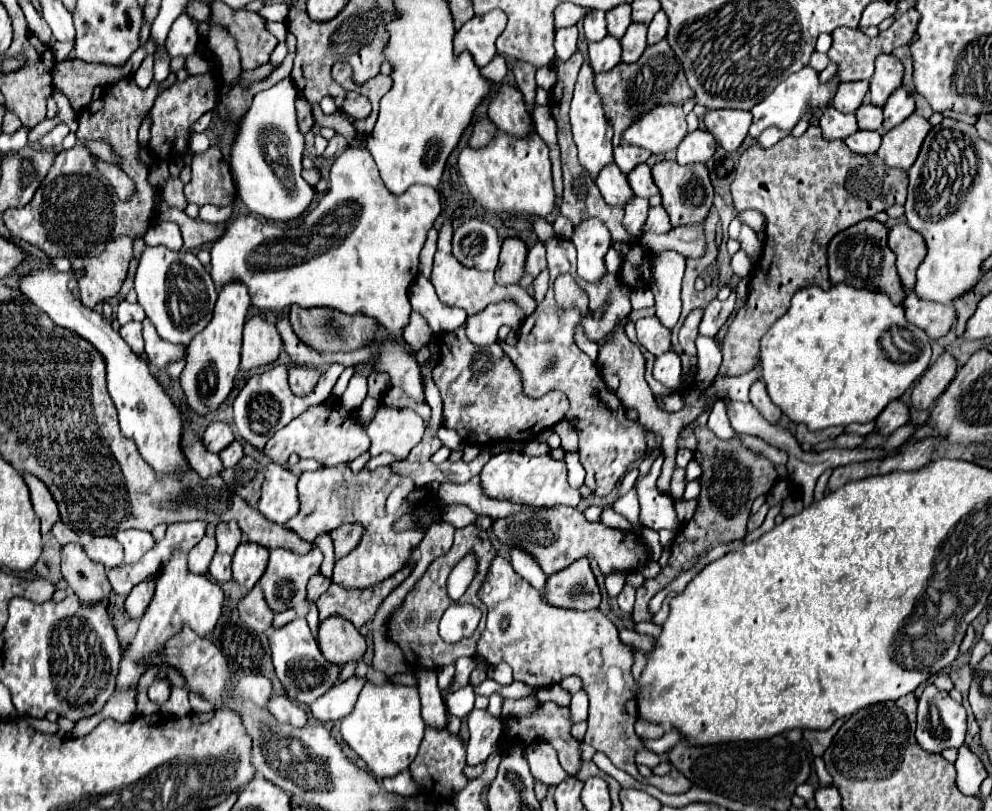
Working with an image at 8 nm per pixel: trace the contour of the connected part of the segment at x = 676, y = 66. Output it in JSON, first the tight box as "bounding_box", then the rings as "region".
{"bounding_box":[595,39,693,145],"region":[[[667,39],[649,45],[645,49],[645,53],[641,55],[639,61],[625,65],[619,63],[615,65],[611,71],[605,73],[597,73],[595,75],[595,87],[601,95],[601,103],[605,109],[607,119],[611,121],[615,135],[613,135],[613,145],[619,145],[621,141],[621,133],[635,121],[639,119],[641,113],[651,111],[657,105],[665,105],[665,103],[681,103],[693,97],[691,87],[687,85],[683,67],[679,63],[679,59],[675,57],[673,49],[669,47]]]}

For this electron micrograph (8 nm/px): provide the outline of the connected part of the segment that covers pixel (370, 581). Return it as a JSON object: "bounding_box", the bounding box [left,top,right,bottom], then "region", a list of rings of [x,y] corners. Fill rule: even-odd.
{"bounding_box":[285,463,437,589],"region":[[[347,463],[337,467],[321,467],[317,471],[305,471],[297,481],[301,509],[293,519],[285,523],[285,527],[313,545],[321,533],[329,533],[343,523],[361,525],[363,537],[347,557],[335,563],[333,581],[345,589],[367,589],[409,565],[409,551],[419,545],[431,523],[431,517],[435,515],[429,509],[437,503],[437,495],[427,489],[425,497],[409,503],[409,497],[415,489],[417,485],[409,477],[391,473],[391,467],[379,467],[375,471],[363,469],[357,475],[349,469]],[[407,513],[417,515],[419,523],[407,531],[395,531],[395,521]]]}

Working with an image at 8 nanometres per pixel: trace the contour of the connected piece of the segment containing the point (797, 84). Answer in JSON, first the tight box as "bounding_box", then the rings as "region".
{"bounding_box":[749,67,837,137],"region":[[[803,67],[801,71],[793,73],[791,77],[787,77],[771,95],[767,95],[761,103],[757,103],[751,113],[753,113],[753,125],[751,125],[751,131],[749,135],[751,137],[759,137],[763,129],[767,129],[769,125],[775,125],[779,129],[787,129],[791,131],[795,127],[795,123],[799,121],[799,117],[807,111],[817,111],[817,109],[823,109],[831,103],[831,97],[835,95],[837,91],[837,77],[833,81],[827,81],[827,83],[819,83],[819,75],[811,69],[811,67]]]}

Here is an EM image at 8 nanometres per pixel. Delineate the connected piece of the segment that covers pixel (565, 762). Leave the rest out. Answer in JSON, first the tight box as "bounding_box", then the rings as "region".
{"bounding_box":[531,703,581,771],"region":[[[541,703],[537,711],[531,715],[537,731],[537,739],[549,743],[559,757],[559,763],[565,771],[577,771],[581,765],[579,743],[569,735],[569,707],[557,707],[555,703]]]}

